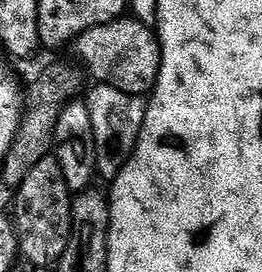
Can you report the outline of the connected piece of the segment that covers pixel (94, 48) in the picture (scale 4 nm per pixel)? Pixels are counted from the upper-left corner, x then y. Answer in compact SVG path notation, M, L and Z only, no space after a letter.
M124 17L111 24L89 29L74 41L73 49L79 54L78 62L89 73L91 70L96 84L116 87L130 95L147 97L155 90L155 83L159 80L163 47L152 28L150 31L141 20L131 18Z

